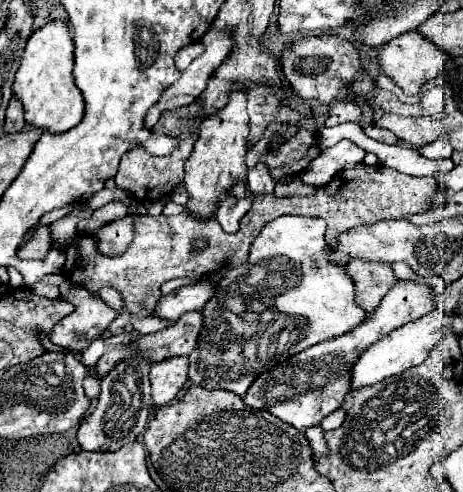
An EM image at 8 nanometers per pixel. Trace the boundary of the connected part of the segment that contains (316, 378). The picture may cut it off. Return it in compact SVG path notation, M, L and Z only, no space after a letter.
M398 280L394 288L382 298L378 308L372 312L372 316L352 332L320 342L292 358L288 358L284 364L278 364L270 368L268 372L260 374L252 386L248 388L246 396L242 398L244 404L250 408L260 408L272 412L282 422L288 422L290 426L298 430L306 430L310 426L318 426L320 420L328 414L332 414L336 408L342 406L344 396L350 392L348 388L348 368L356 362L356 356L364 352L364 348L372 346L376 340L382 340L396 328L424 316L434 306L430 298L430 288L418 286L412 282Z

